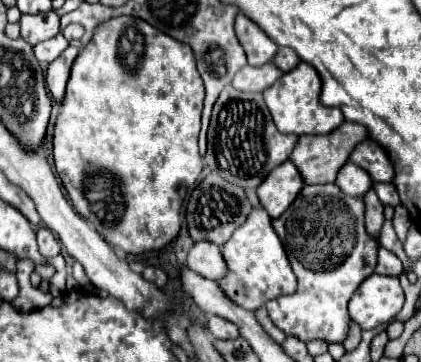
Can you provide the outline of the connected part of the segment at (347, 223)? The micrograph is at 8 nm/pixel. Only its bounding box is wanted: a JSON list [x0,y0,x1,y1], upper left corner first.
[266,183,380,343]

